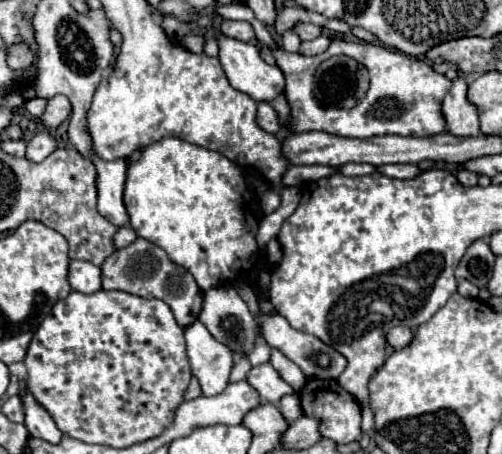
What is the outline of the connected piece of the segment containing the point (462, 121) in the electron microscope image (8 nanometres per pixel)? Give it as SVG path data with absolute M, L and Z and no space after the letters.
M458 77L442 101L442 115L444 115L446 131L450 135L458 135L458 137L480 135L478 111L466 99L466 87L468 87L466 81L462 77Z

